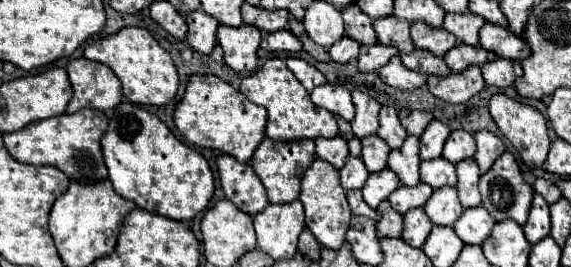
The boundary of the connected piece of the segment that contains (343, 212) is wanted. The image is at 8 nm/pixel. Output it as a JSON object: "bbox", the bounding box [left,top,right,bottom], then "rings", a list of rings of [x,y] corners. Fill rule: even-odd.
{"bbox":[300,159,352,249],"rings":[[[316,159],[308,167],[308,171],[302,177],[302,185],[300,185],[300,203],[304,205],[306,227],[314,233],[316,241],[328,249],[338,249],[344,243],[344,235],[350,225],[352,213],[346,201],[346,191],[342,189],[338,181],[338,171],[330,163]]]}

